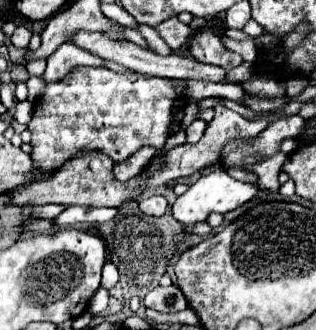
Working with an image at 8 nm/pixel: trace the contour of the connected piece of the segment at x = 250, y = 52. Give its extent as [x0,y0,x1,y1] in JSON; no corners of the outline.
[220,36,258,63]

